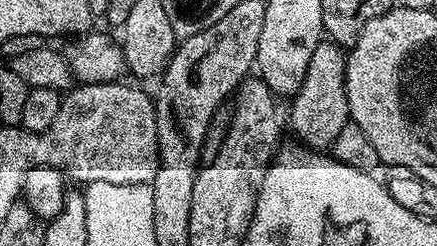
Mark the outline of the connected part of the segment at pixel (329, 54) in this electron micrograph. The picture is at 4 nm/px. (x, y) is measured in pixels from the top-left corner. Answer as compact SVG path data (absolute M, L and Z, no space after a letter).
M321 40L314 48L314 56L310 56L310 64L306 64L306 76L296 94L291 95L292 111L287 111L286 122L301 138L305 147L316 152L324 152L331 147L334 136L342 132L342 128L350 120L348 97L344 87L344 63L346 54L341 47L331 40Z

